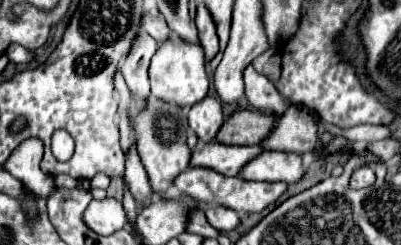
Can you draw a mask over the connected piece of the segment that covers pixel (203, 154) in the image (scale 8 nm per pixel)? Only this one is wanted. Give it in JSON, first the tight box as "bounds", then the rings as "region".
{"bounds":[192,142,262,176],"region":[[[208,142],[202,148],[192,150],[192,168],[210,168],[224,176],[238,176],[242,166],[258,156],[262,146],[226,146],[220,142]]]}

